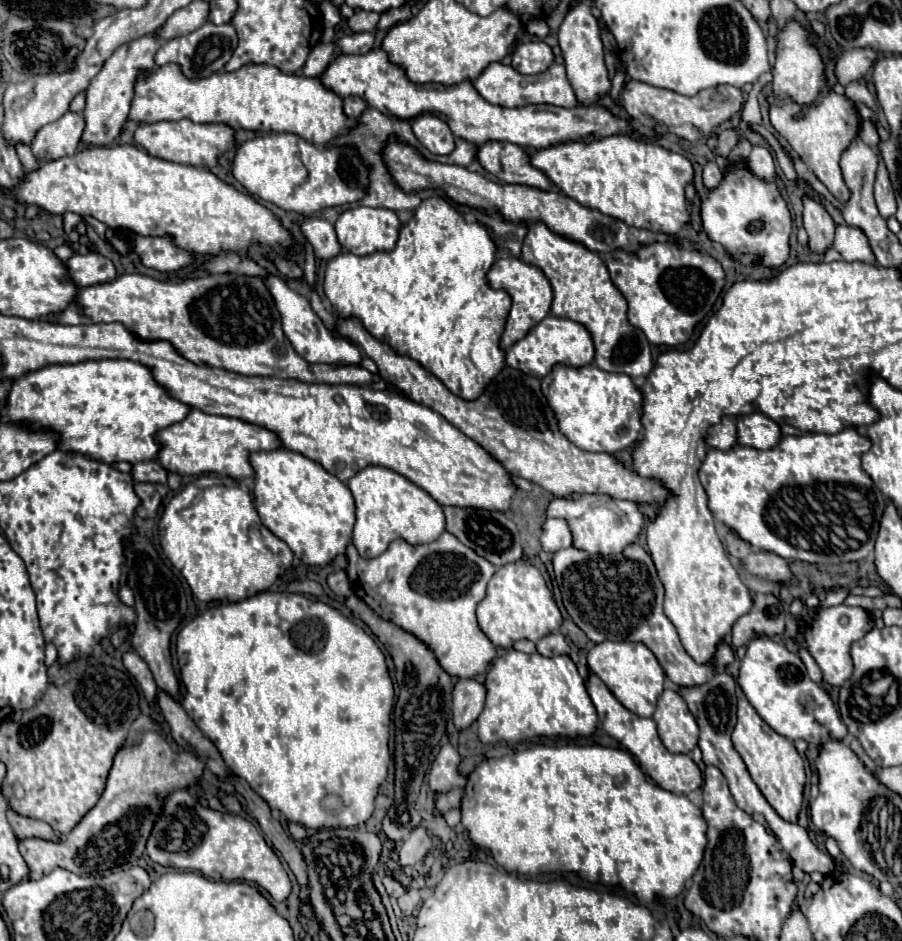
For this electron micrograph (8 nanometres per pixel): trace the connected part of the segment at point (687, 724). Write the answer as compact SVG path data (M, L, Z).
M666 688L662 692L652 718L662 744L672 754L688 754L698 744L698 724L676 690Z

